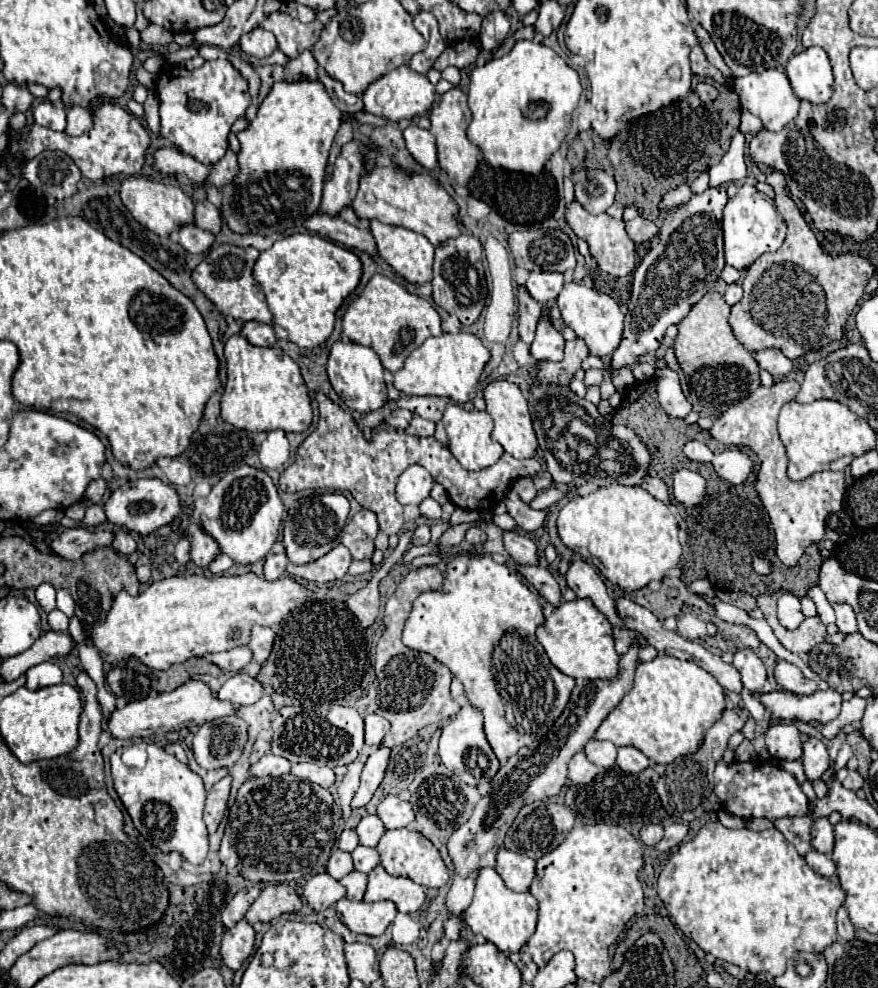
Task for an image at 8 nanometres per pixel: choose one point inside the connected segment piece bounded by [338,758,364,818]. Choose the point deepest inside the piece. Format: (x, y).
(350, 782)

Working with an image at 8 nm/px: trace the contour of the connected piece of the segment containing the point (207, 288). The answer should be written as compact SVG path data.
M216 246L210 248L206 258L198 264L198 268L194 268L192 272L192 280L198 286L198 290L224 314L224 316L232 316L234 320L256 320L262 324L274 324L272 314L266 306L264 294L258 286L258 282L252 278L252 266L258 258L258 250L256 248L240 248L240 246Z

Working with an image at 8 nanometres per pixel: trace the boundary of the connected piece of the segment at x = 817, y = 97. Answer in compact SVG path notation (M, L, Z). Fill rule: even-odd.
M806 48L786 64L786 76L800 100L824 104L832 96L832 66L822 48Z

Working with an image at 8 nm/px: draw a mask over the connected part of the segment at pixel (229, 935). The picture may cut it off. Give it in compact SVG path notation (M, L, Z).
M240 920L234 928L224 932L220 954L224 964L236 972L242 966L242 962L252 954L252 948L254 948L254 930L246 920Z

